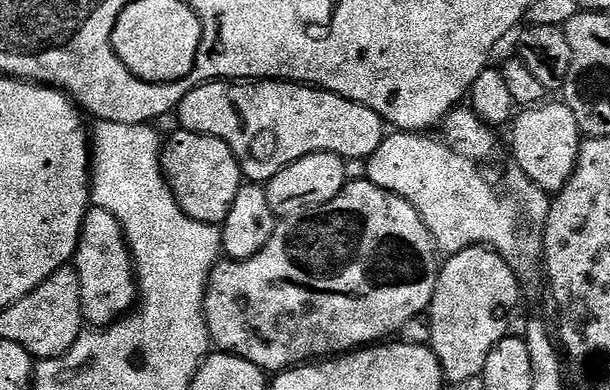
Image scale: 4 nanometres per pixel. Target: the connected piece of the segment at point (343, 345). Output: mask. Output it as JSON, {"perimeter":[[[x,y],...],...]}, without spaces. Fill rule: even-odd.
{"perimeter":[[[366,178],[353,179],[344,185],[344,191],[335,196],[323,208],[303,216],[290,216],[281,219],[272,231],[272,237],[266,246],[254,258],[249,260],[221,259],[208,276],[208,293],[204,295],[204,317],[208,323],[208,334],[211,343],[219,351],[229,352],[232,356],[246,358],[246,362],[254,362],[254,366],[263,368],[265,373],[279,374],[289,368],[299,368],[309,362],[321,358],[335,358],[341,354],[351,353],[365,346],[375,346],[387,341],[395,332],[400,332],[415,316],[420,316],[432,307],[434,290],[438,286],[438,278],[442,267],[442,253],[436,246],[436,239],[426,230],[418,210],[410,206],[401,196],[382,190],[371,184]]]}

